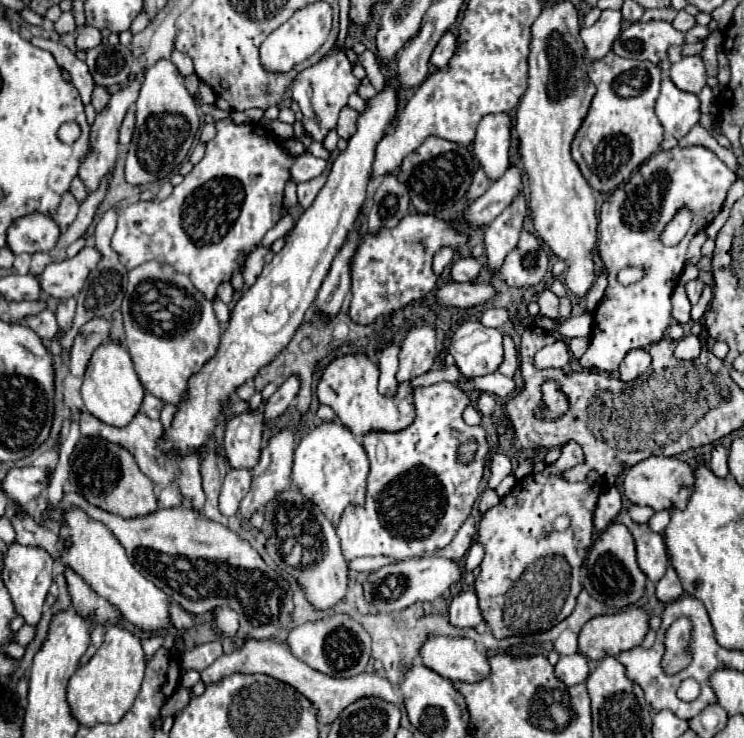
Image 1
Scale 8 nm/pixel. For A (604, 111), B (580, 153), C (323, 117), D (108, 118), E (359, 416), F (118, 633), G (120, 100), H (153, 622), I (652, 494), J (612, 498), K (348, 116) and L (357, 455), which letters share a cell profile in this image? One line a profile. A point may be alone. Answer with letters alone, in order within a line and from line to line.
A B
C
D G
E
F
H
I
J
K
L

